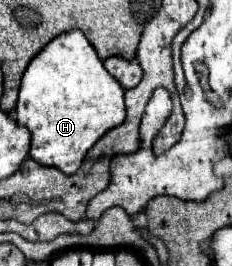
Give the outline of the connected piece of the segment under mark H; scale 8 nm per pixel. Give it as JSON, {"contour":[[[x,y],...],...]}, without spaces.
{"contour":[[[81,30],[55,36],[27,66],[19,102],[17,122],[31,132],[29,156],[43,166],[75,174],[89,148],[111,128],[125,120],[125,88],[105,70],[95,48]]]}

